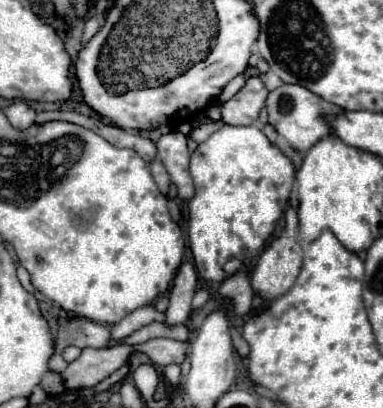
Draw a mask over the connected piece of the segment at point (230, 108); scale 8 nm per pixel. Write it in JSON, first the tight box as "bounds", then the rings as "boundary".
{"bounds":[222,77,268,125],"boundary":[[[248,77],[246,85],[222,105],[222,121],[228,125],[252,125],[268,97],[260,77]]]}

